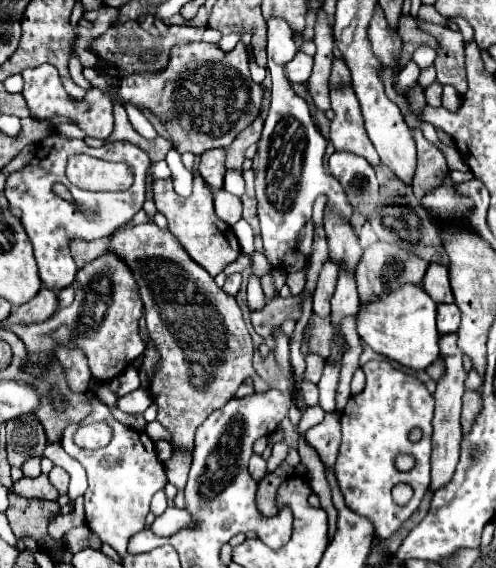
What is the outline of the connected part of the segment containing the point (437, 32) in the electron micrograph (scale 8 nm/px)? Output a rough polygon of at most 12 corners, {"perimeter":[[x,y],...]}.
{"perimeter":[[416,19],[436,37],[436,81],[466,93],[464,41],[456,29]]}

